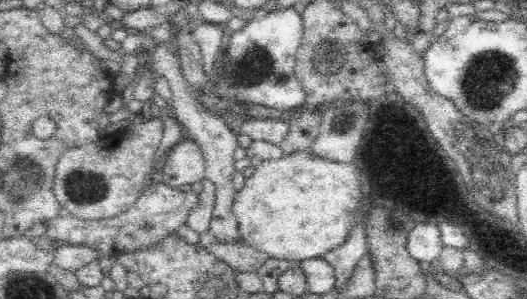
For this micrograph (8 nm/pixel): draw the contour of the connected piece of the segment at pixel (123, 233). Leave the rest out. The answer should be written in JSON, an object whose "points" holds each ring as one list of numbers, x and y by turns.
{"points":[[159,179,151,181,144,189,142,195,135,201,135,204,121,212,118,216,101,218,97,220,85,220,79,218,63,209,55,212,55,216,45,218,39,223,45,226,45,236,62,240,66,244,90,244,100,250,99,256,105,254,118,254,125,250,135,250,145,244,157,242,163,236,177,230,179,224,187,222,189,210,193,210,199,204,200,195,194,191,181,191,165,184]]}

